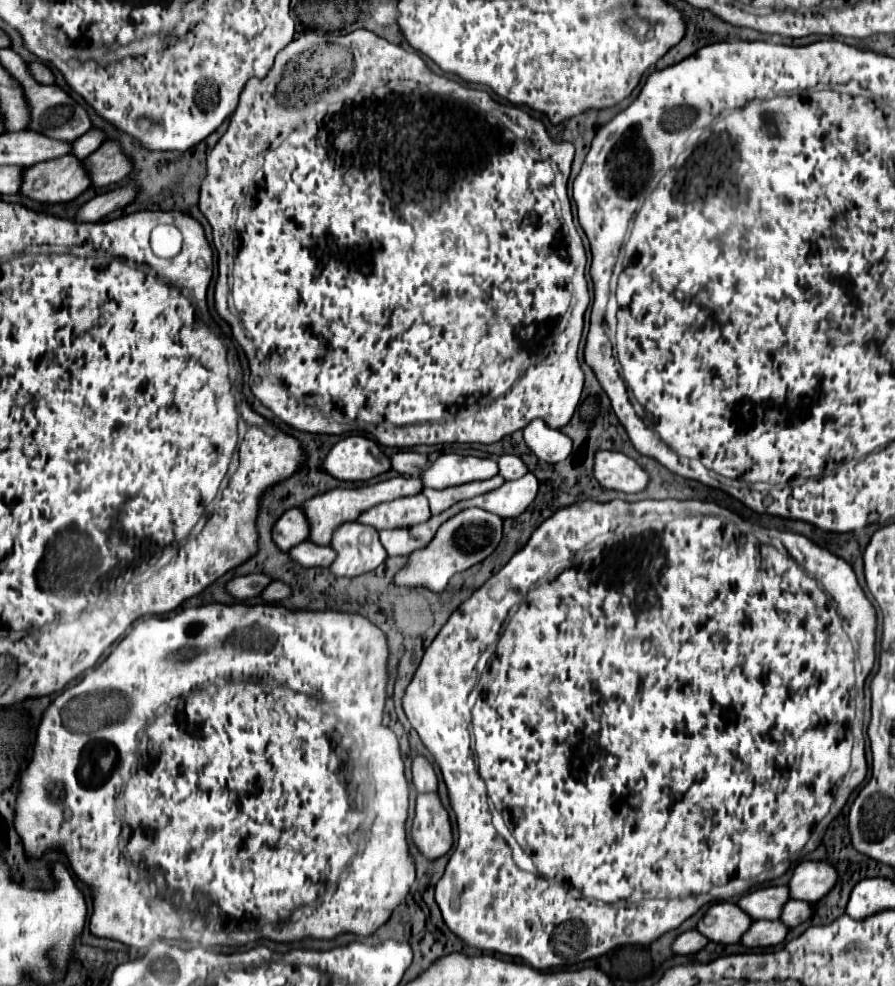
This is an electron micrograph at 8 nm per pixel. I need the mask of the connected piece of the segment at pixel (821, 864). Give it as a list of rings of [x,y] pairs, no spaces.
[[[803,861],[793,869],[789,881],[789,897],[799,901],[819,901],[833,885],[837,873],[825,861]]]

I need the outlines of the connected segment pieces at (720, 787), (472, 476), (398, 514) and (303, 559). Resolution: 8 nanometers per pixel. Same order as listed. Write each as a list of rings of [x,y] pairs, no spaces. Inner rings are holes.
[[[616,499],[611,501],[611,503],[593,503],[593,501],[575,503],[575,505],[557,509],[549,519],[545,519],[533,531],[533,535],[527,541],[527,545],[521,551],[517,551],[511,557],[511,561],[501,571],[491,575],[469,599],[465,599],[451,613],[451,617],[441,627],[441,631],[437,633],[433,643],[427,647],[427,651],[425,651],[425,655],[423,655],[423,659],[421,659],[421,663],[419,663],[419,667],[417,667],[409,687],[407,687],[407,691],[405,691],[403,711],[405,711],[411,727],[417,731],[417,735],[423,741],[423,745],[433,755],[435,763],[439,765],[443,781],[447,785],[447,795],[449,795],[451,809],[455,811],[455,817],[457,817],[457,831],[459,831],[457,847],[455,847],[453,855],[449,857],[445,873],[443,873],[443,877],[439,879],[439,883],[435,887],[435,901],[437,901],[437,905],[439,905],[439,909],[443,913],[443,919],[445,919],[447,927],[467,947],[481,949],[481,951],[497,951],[497,953],[511,955],[511,957],[521,957],[535,969],[549,969],[549,967],[567,967],[567,965],[575,965],[575,963],[581,963],[581,961],[587,961],[587,959],[595,959],[595,957],[611,951],[617,945],[637,945],[637,943],[645,945],[645,943],[655,941],[659,935],[679,927],[687,917],[691,917],[703,905],[727,900],[748,891],[752,888],[751,886],[761,885],[780,877],[780,874],[790,870],[791,864],[800,857],[800,854],[805,856],[820,845],[823,838],[820,836],[824,834],[829,824],[841,813],[849,795],[863,781],[863,777],[867,773],[863,718],[861,718],[864,717],[864,700],[863,695],[858,695],[855,698],[855,677],[856,686],[862,686],[858,689],[859,694],[863,694],[864,682],[867,675],[869,675],[869,671],[871,671],[871,667],[874,665],[876,657],[877,615],[875,609],[871,607],[871,603],[867,601],[863,589],[859,587],[859,583],[855,579],[855,573],[853,573],[853,569],[851,569],[851,565],[847,561],[843,561],[841,557],[833,555],[831,551],[815,545],[811,539],[807,539],[803,535],[785,533],[785,531],[787,530],[764,527],[758,522],[743,518],[730,509],[710,501],[672,500],[669,502],[666,500],[641,500],[638,502],[626,502]],[[492,644],[495,644],[495,653],[487,662],[481,653],[483,654],[487,645]],[[853,699],[856,701],[856,716],[855,709],[851,709],[851,701]],[[487,795],[491,797],[491,801],[495,803],[497,811],[501,813],[501,817],[505,821],[505,827],[509,829],[509,835],[505,835],[505,833],[499,835],[499,829],[493,827],[491,813],[487,809]],[[505,929],[513,929],[517,933],[517,939],[509,941],[505,937]]]
[[[455,453],[439,455],[437,461],[433,461],[421,475],[423,487],[433,489],[445,489],[453,485],[463,485],[479,479],[489,479],[497,475],[497,463],[493,459],[481,459],[481,457],[461,457]]]
[[[417,493],[411,497],[399,497],[395,501],[373,505],[363,515],[359,515],[357,521],[363,525],[371,525],[375,529],[393,529],[417,525],[429,517],[431,511],[427,499],[421,493]]]
[[[303,541],[287,551],[289,559],[301,567],[329,567],[335,559],[335,551],[329,547],[315,545],[311,541]]]

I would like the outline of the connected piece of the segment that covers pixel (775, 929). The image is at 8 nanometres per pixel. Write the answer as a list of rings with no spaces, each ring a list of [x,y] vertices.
[[[753,921],[747,933],[741,937],[741,945],[745,947],[769,947],[777,945],[785,939],[787,927],[781,921]]]

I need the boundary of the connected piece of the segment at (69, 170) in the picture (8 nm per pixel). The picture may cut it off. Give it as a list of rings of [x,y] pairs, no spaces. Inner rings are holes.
[[[63,155],[23,169],[19,193],[39,203],[67,203],[87,187],[89,179],[83,163],[73,155]]]

